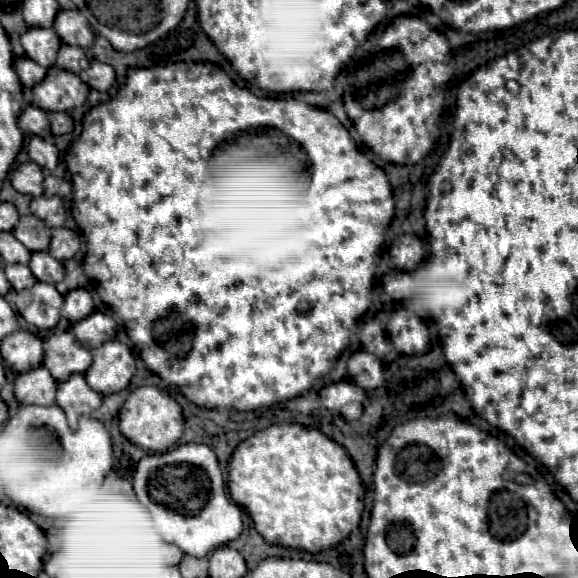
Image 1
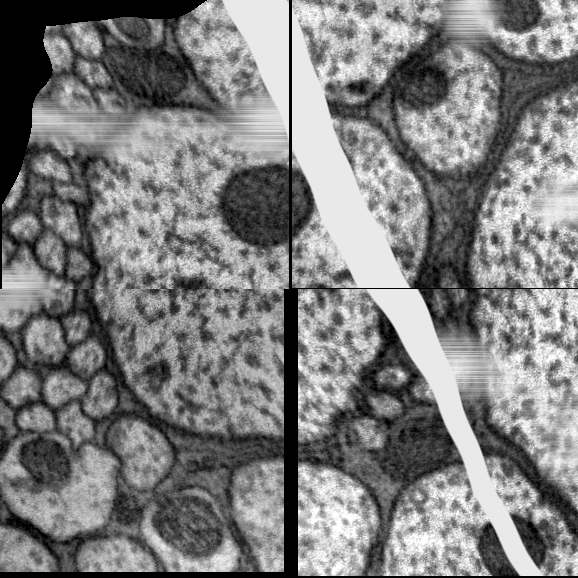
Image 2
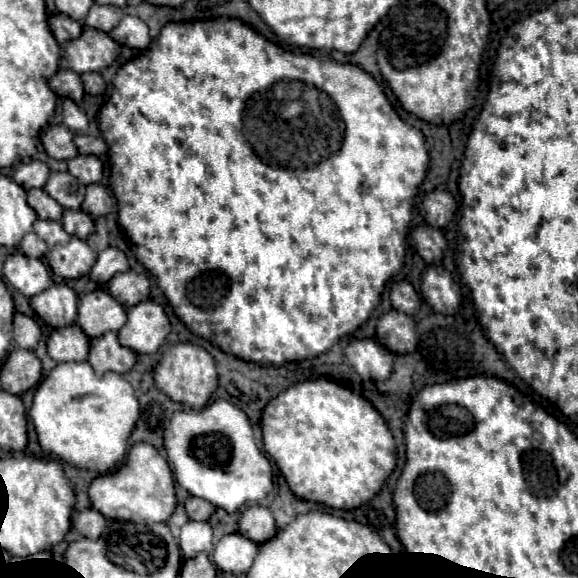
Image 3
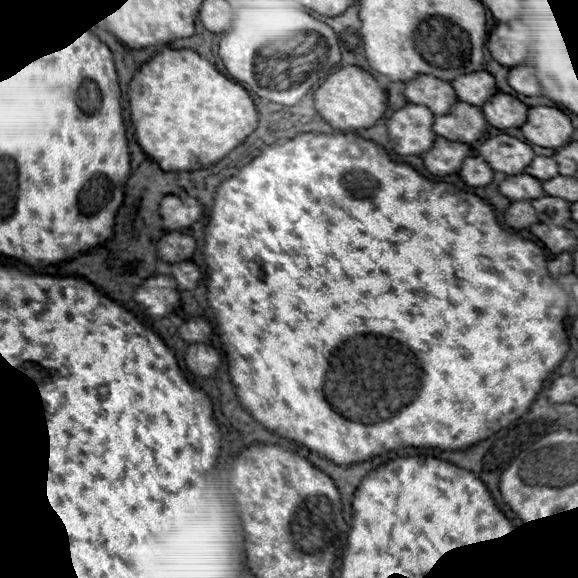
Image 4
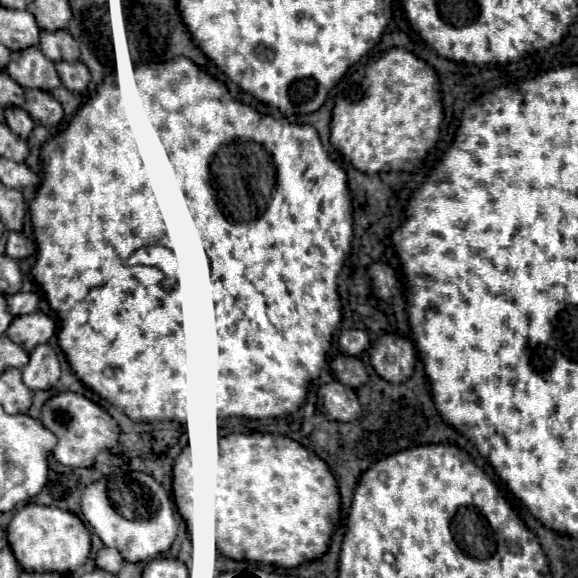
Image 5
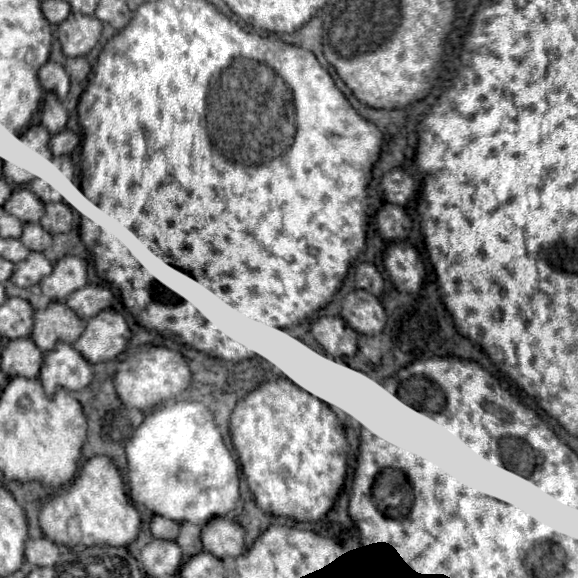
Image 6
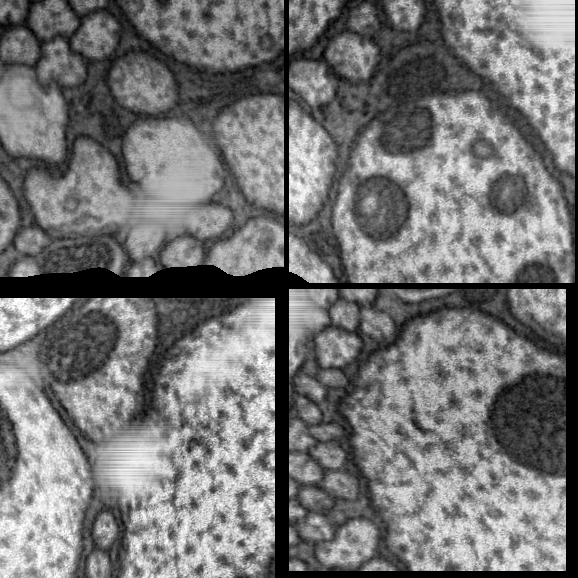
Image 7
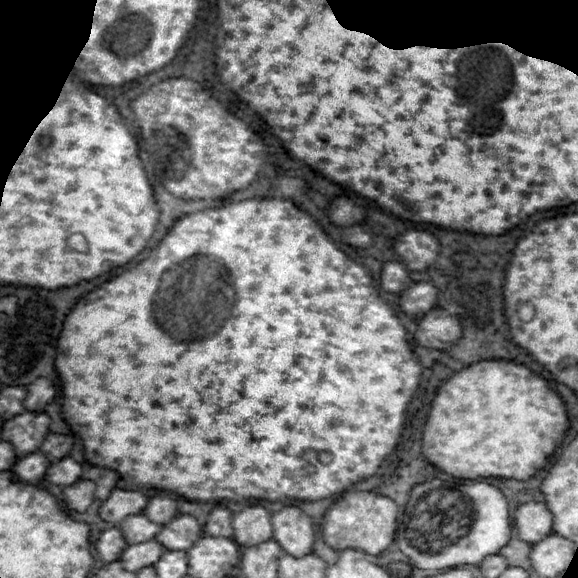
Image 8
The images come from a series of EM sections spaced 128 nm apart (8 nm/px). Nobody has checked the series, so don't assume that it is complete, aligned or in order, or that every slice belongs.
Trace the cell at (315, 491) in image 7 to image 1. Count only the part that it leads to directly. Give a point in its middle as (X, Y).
(48, 270)

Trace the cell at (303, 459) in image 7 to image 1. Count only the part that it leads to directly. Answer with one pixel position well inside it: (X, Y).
(32, 232)

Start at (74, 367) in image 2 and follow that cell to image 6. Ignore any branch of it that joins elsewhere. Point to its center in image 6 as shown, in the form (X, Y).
(89, 301)

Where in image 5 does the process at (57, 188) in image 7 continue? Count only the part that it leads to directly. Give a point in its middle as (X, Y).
(42, 538)

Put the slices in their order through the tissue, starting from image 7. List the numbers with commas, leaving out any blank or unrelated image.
7, 6, 3, 1, 4, 8, 2, 5

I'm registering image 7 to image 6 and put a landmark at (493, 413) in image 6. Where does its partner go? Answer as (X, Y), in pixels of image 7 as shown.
(484, 154)

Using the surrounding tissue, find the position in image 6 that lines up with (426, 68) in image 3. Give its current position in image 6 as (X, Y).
(372, 60)

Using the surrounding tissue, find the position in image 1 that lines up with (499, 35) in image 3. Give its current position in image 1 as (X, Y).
(466, 70)

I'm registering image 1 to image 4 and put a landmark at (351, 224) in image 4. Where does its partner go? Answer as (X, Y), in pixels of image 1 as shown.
(198, 311)

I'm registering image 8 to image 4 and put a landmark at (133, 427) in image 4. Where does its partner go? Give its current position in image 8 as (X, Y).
(363, 118)

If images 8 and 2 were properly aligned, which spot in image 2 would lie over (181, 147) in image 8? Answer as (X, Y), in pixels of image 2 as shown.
(438, 90)

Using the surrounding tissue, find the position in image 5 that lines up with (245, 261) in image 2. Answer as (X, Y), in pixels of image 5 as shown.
(229, 237)

